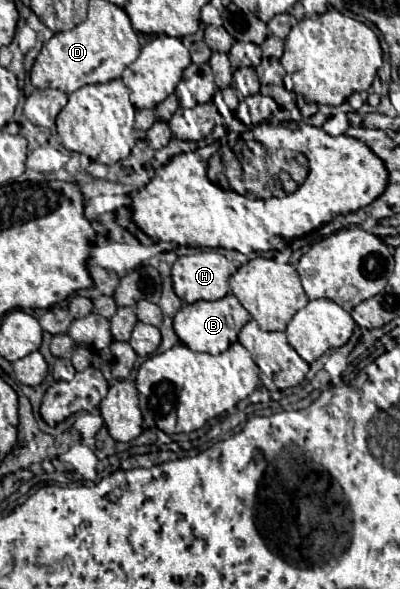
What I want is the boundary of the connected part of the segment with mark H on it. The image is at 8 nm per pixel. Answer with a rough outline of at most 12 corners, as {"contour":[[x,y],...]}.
{"contour":[[219,252],[179,256],[175,294],[193,304],[229,294],[237,266]]}

